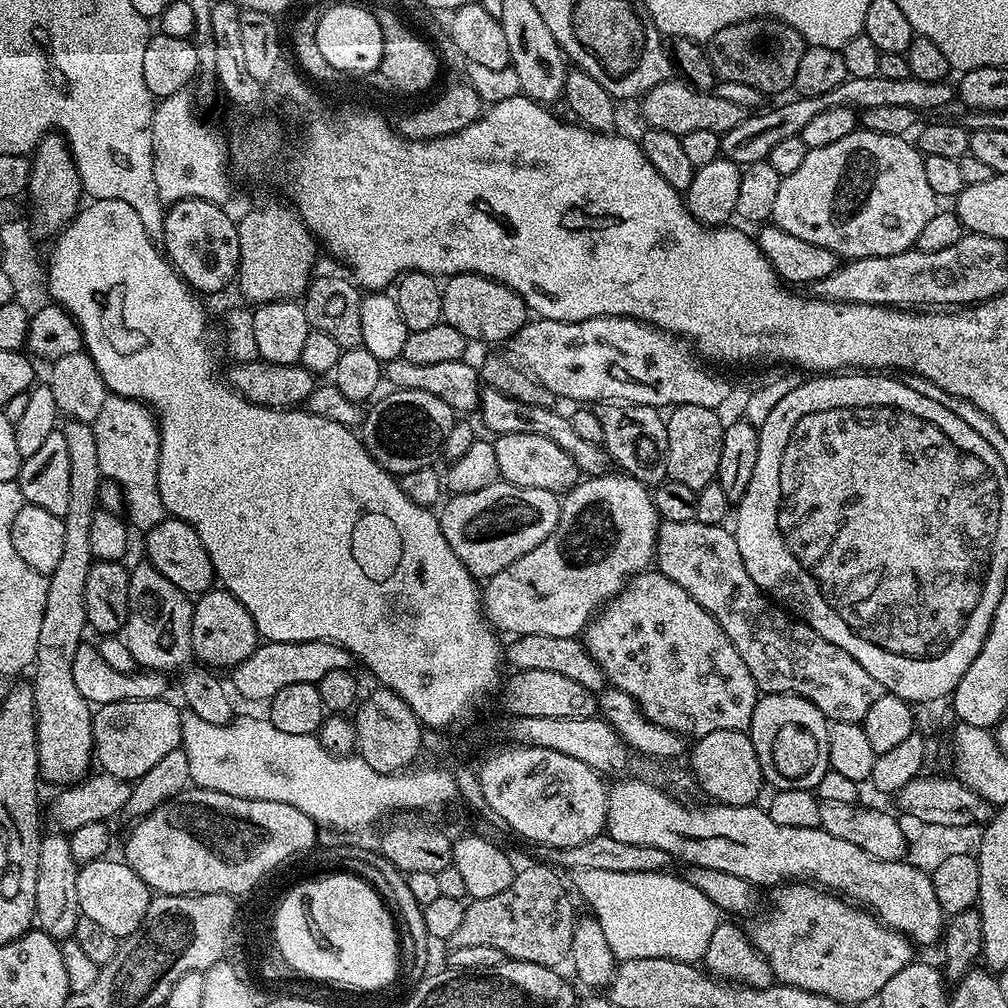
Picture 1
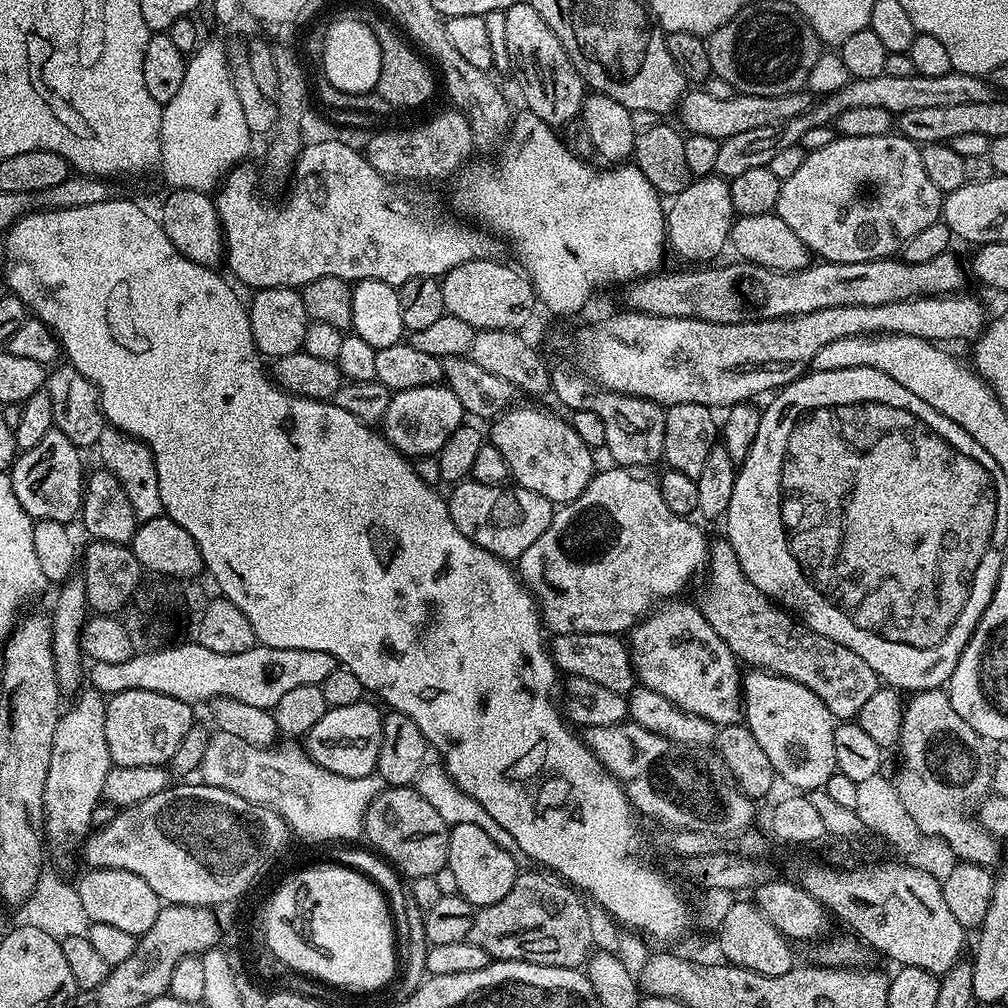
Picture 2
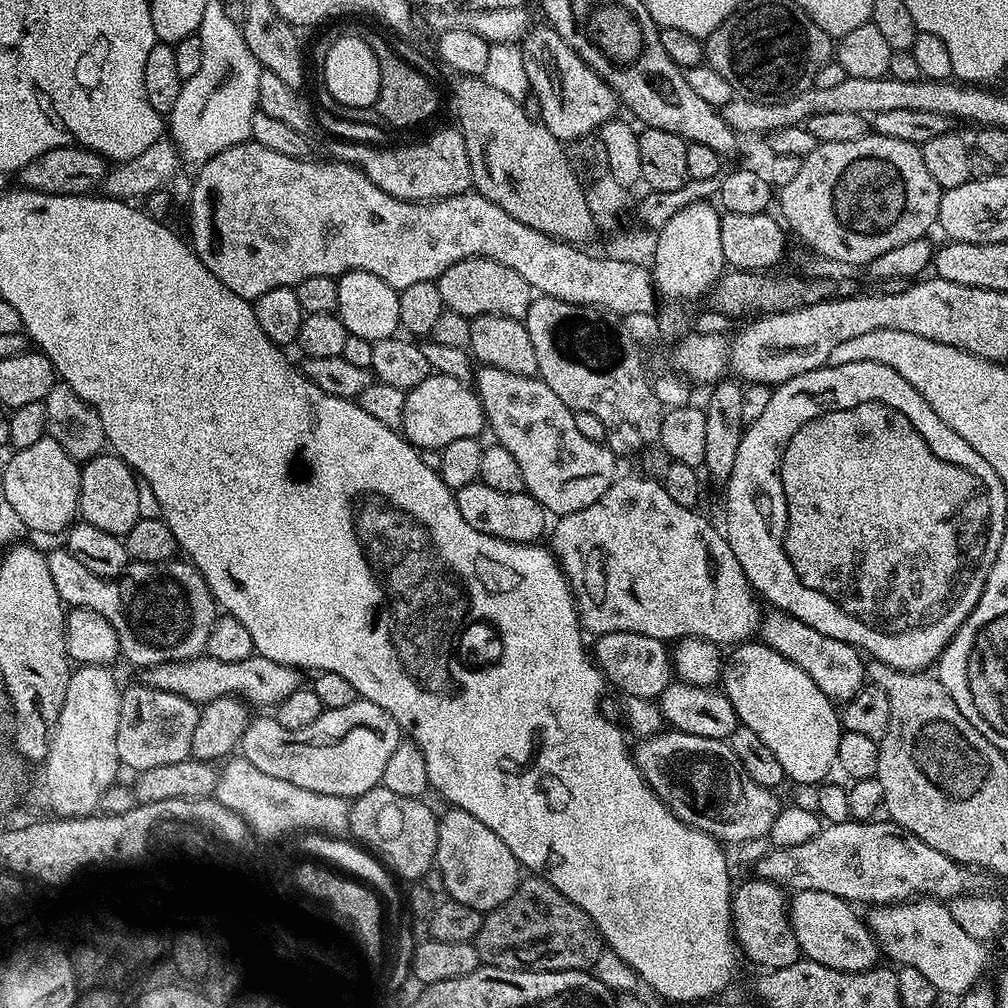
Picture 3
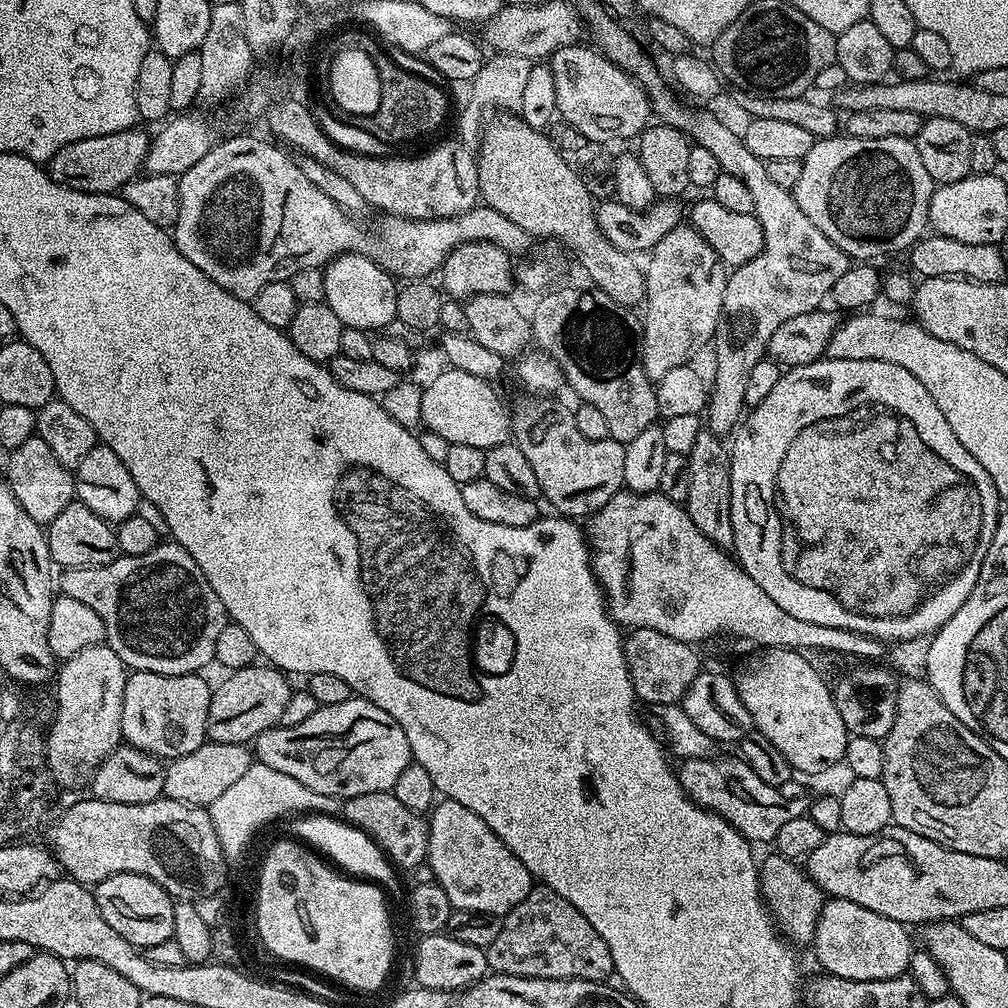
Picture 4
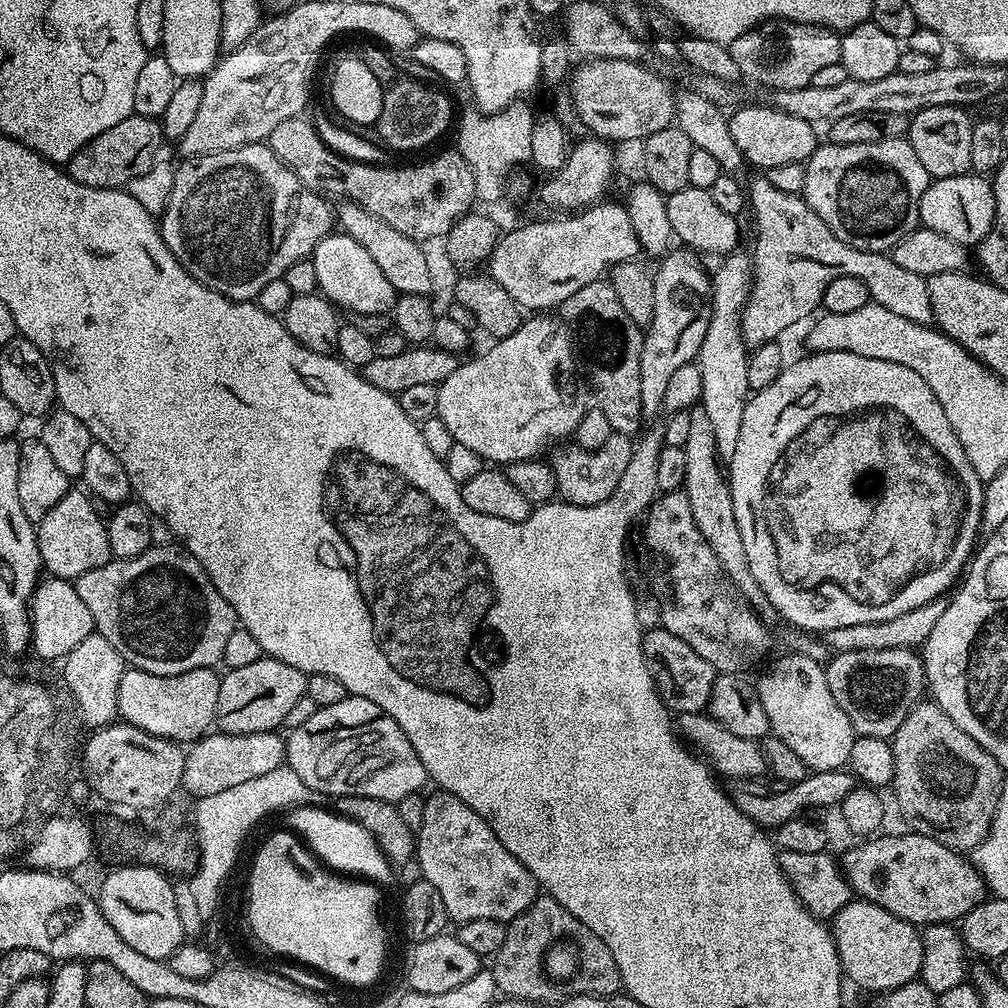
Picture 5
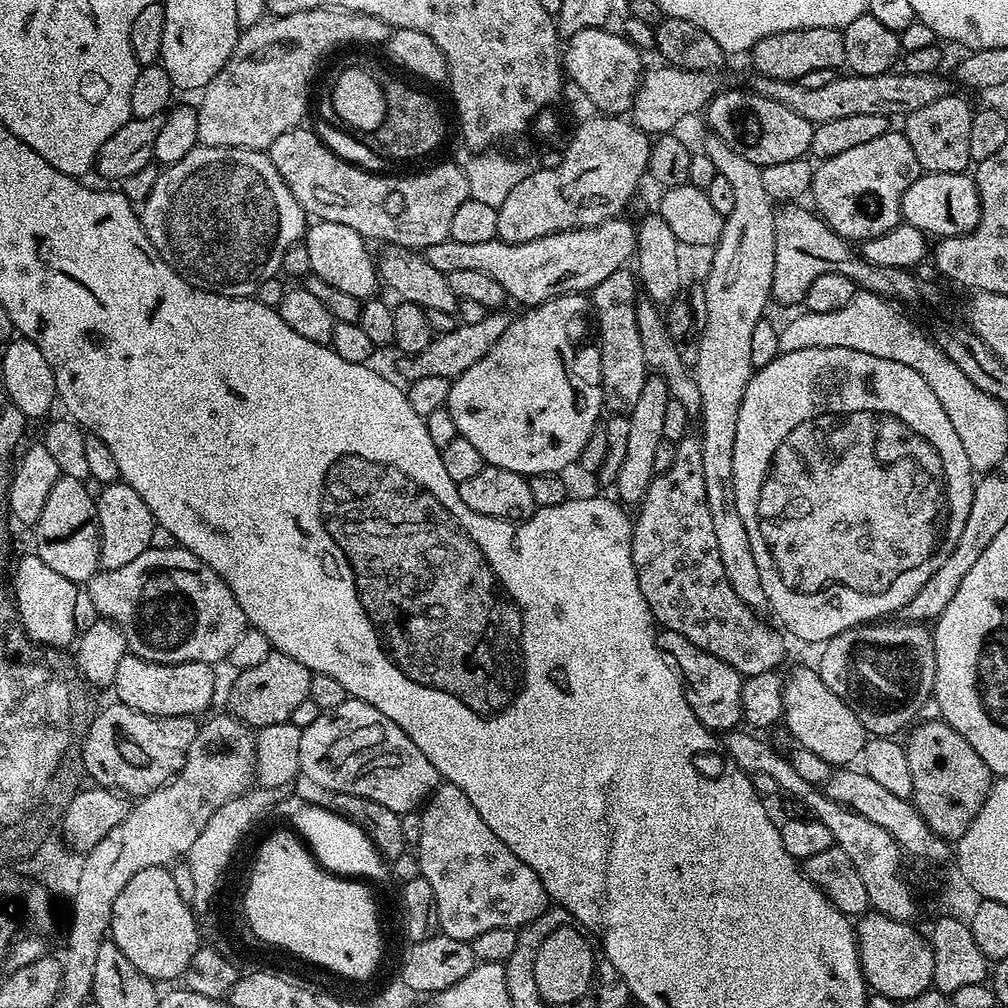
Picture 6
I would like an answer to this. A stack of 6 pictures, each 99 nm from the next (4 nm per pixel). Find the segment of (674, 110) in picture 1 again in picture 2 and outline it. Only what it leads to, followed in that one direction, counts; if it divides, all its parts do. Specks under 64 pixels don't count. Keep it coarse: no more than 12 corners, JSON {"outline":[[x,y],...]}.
{"outline":[[688,90],[678,105],[685,133],[722,141],[783,126],[808,111],[804,90],[714,98]]}

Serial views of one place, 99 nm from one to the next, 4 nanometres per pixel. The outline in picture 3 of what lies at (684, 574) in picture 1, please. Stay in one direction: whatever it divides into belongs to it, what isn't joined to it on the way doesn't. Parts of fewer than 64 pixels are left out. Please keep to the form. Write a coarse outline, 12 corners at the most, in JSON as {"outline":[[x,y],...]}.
{"outline":[[786,612],[762,620],[762,643],[834,702],[866,686],[859,648]]}

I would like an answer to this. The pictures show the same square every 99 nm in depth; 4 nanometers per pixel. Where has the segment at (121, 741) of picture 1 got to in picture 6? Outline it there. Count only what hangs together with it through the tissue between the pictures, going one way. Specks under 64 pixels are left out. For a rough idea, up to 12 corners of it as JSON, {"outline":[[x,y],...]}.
{"outline":[[125,654],[115,699],[151,716],[199,717],[216,696],[206,662]]}

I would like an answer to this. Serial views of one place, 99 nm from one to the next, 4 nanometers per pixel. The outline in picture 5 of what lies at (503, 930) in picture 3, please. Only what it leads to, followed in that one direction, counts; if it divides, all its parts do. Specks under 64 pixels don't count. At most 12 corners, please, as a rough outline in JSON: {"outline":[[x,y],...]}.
{"outline":[[553,896],[507,921],[490,971],[497,993],[535,1002],[548,992],[544,956],[578,945],[579,991],[621,991],[606,942]]}

